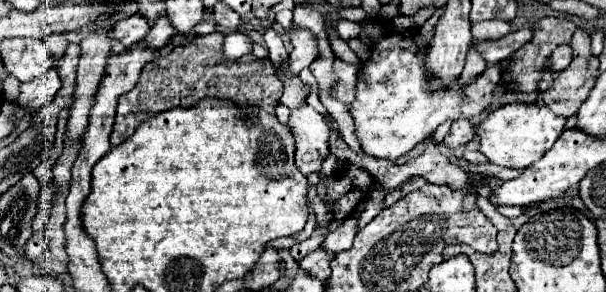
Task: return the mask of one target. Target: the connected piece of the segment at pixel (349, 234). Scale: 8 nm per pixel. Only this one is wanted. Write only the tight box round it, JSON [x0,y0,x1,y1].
[322,213,360,253]

